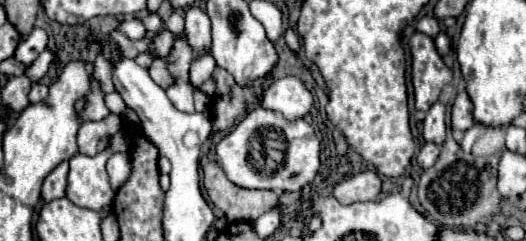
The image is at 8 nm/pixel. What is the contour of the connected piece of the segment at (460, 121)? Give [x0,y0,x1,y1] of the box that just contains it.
[452,92,474,132]

